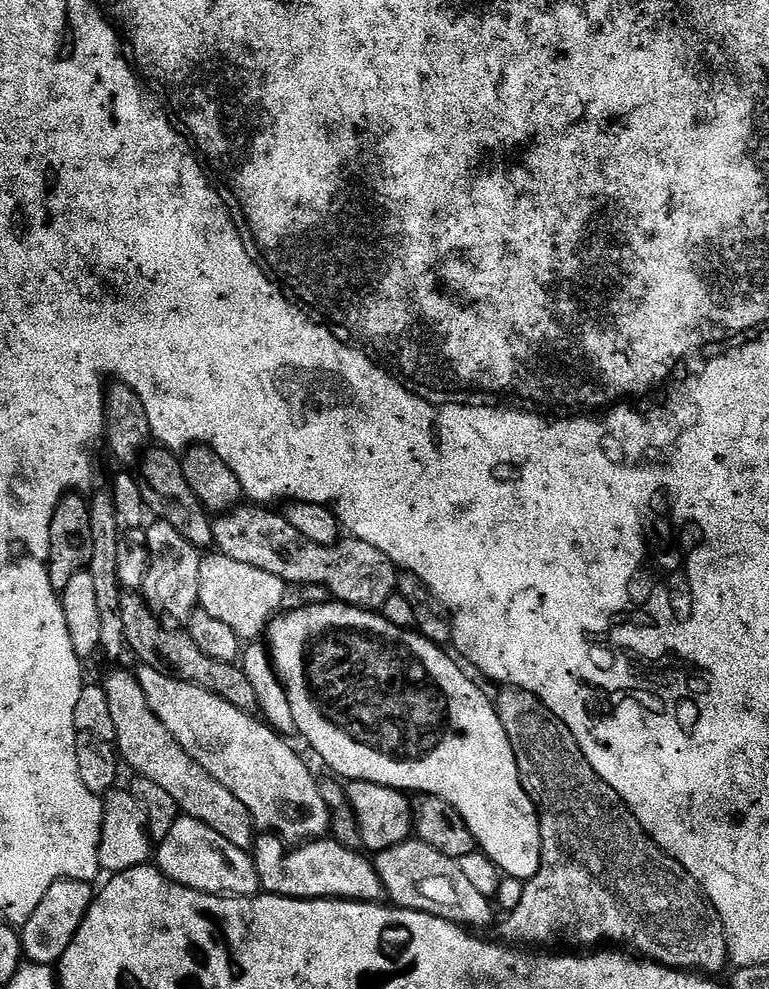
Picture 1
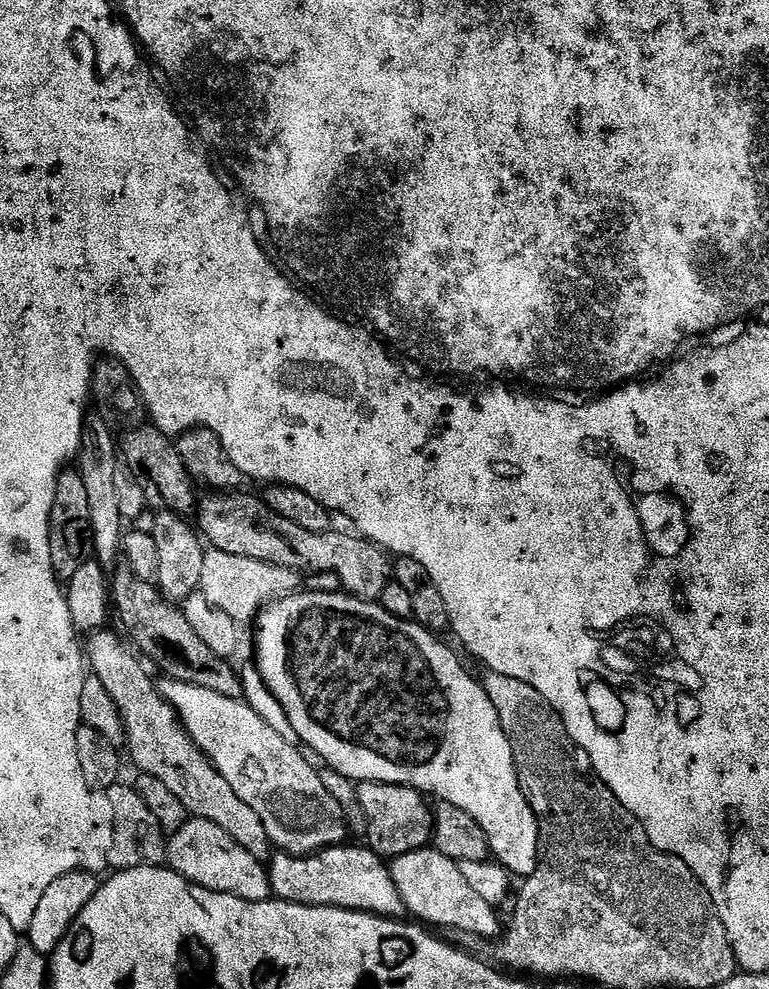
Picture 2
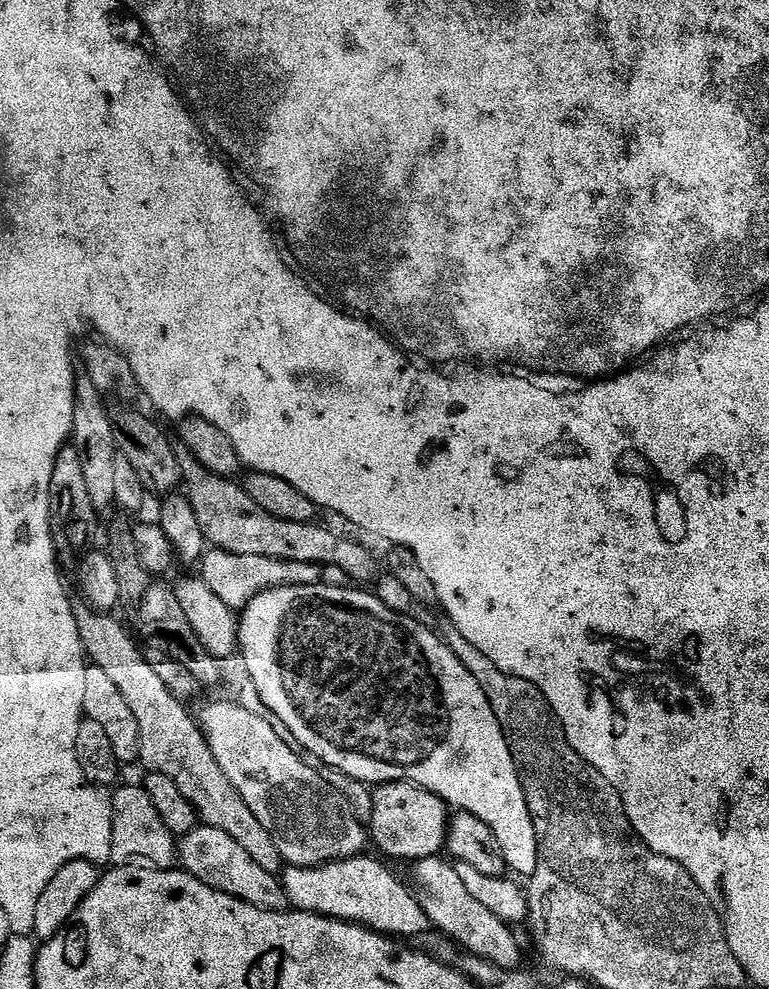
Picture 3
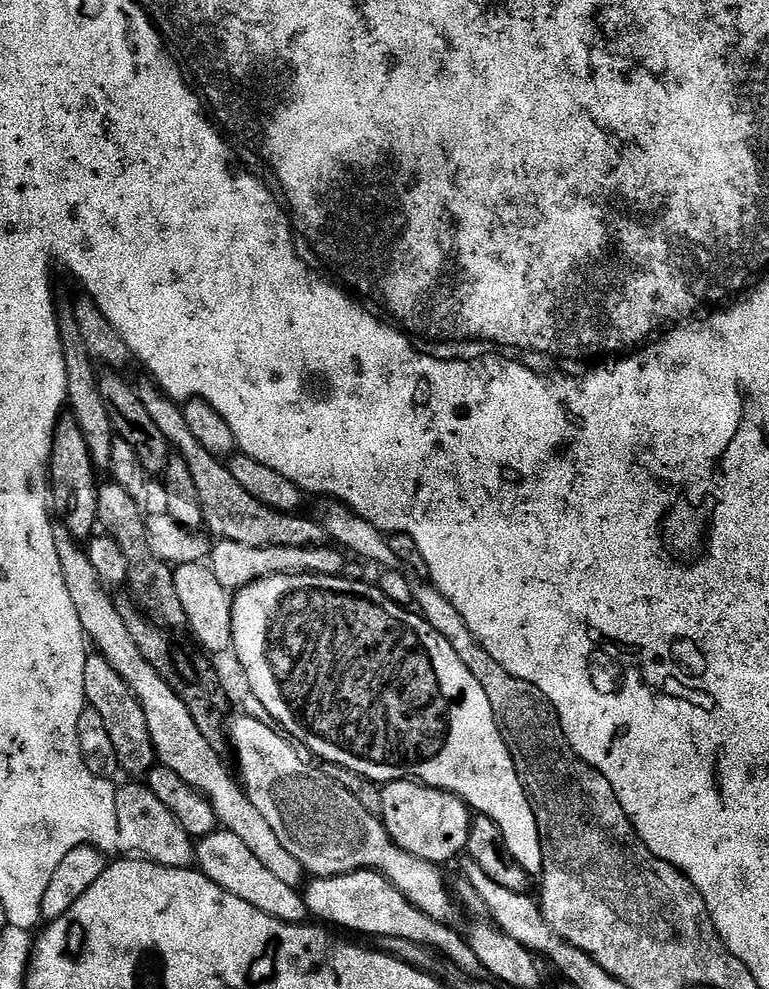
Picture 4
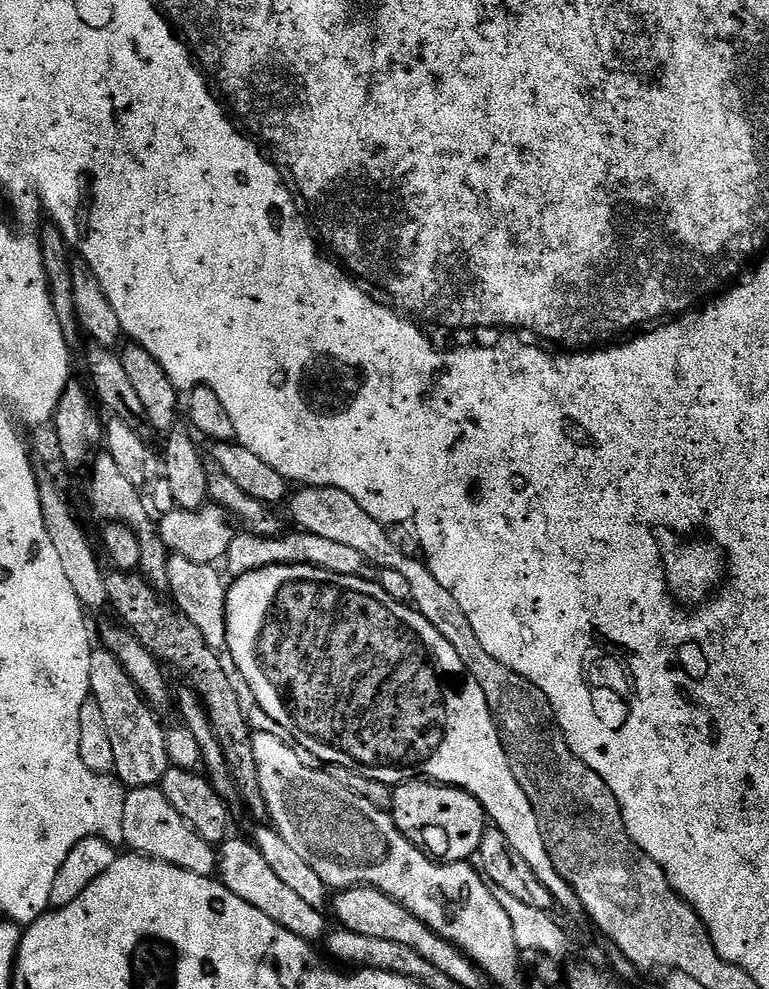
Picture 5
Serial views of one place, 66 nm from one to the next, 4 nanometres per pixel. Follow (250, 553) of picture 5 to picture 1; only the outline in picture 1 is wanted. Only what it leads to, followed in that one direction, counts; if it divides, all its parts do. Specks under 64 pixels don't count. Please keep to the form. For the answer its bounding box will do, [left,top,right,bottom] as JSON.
[198,554,290,642]

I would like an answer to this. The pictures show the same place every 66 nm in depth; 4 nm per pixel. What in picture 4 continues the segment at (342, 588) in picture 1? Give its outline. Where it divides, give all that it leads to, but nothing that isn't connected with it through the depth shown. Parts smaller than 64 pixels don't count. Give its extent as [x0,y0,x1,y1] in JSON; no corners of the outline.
[136,378,325,548]

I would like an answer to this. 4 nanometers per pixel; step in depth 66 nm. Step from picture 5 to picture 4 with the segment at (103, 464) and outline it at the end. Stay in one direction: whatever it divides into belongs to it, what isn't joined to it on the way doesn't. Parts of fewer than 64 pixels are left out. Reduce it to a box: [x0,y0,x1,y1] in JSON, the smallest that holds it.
[97,482,188,630]

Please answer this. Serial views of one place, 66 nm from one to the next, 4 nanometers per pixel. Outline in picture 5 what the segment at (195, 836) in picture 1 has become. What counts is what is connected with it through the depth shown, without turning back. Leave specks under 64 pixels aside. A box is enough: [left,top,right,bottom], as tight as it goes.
[218,838,330,942]

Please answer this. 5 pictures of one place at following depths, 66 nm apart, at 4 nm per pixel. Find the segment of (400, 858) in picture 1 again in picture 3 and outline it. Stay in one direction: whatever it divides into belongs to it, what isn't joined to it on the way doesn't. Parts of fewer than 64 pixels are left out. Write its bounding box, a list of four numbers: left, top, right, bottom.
[412,856,521,970]

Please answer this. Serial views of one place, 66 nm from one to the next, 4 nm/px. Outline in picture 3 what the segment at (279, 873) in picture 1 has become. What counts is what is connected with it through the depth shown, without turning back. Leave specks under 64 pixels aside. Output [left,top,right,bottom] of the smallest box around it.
[282,854,433,938]

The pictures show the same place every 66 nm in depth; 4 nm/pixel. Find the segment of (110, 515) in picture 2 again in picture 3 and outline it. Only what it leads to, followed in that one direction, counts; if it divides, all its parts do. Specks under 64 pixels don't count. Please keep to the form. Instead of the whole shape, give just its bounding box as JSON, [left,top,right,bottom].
[72,370,118,514]

